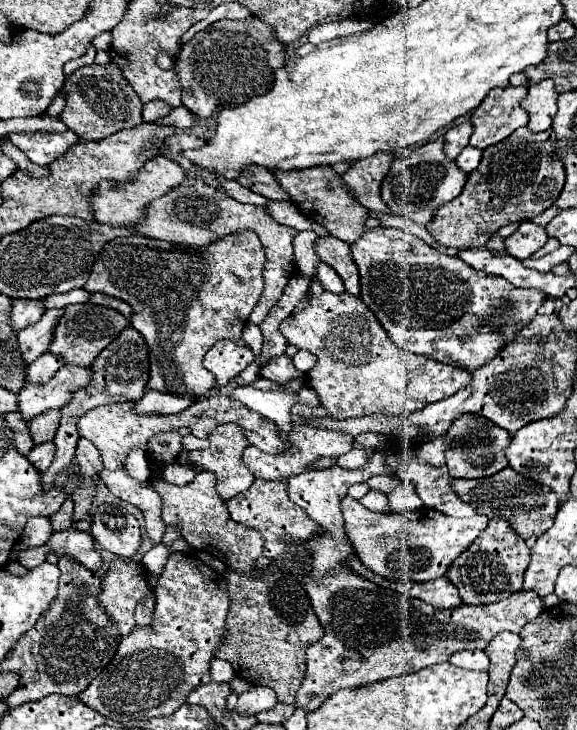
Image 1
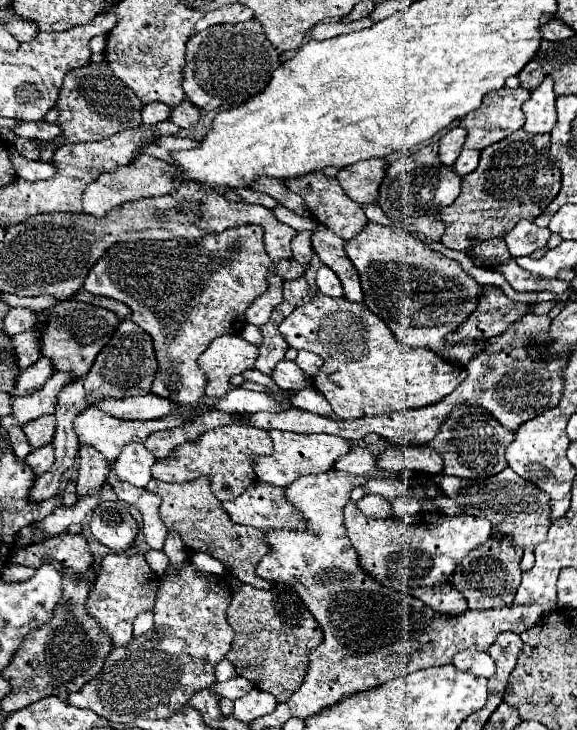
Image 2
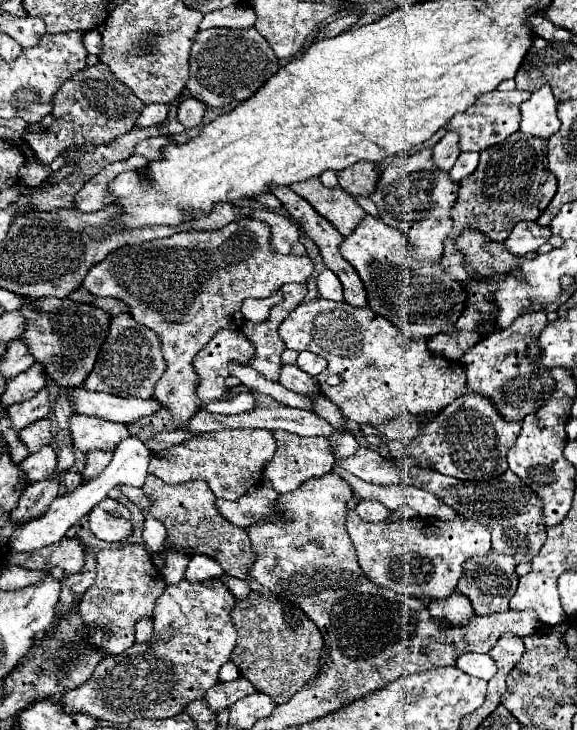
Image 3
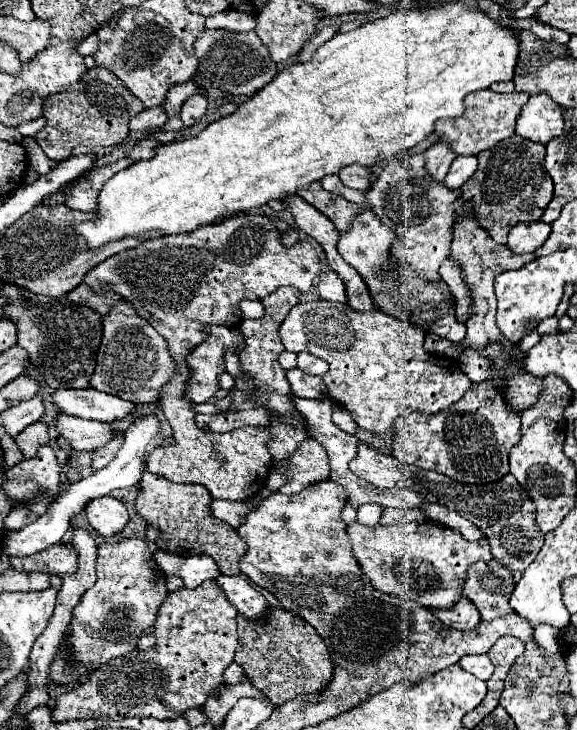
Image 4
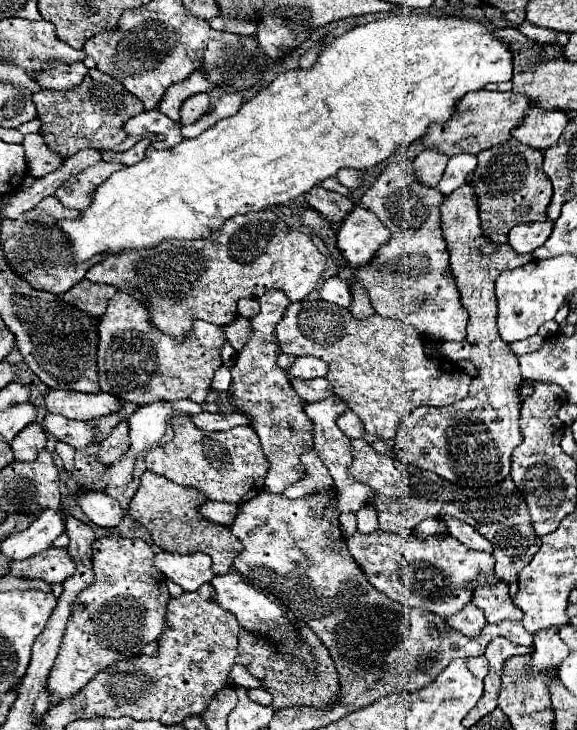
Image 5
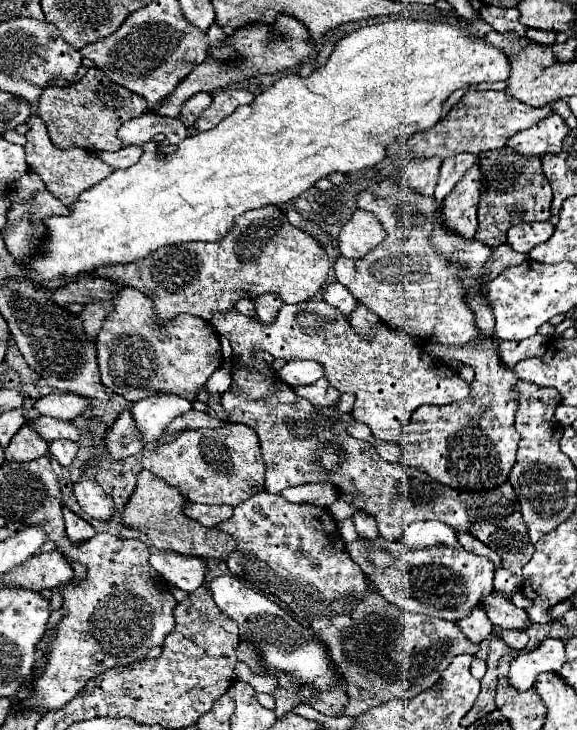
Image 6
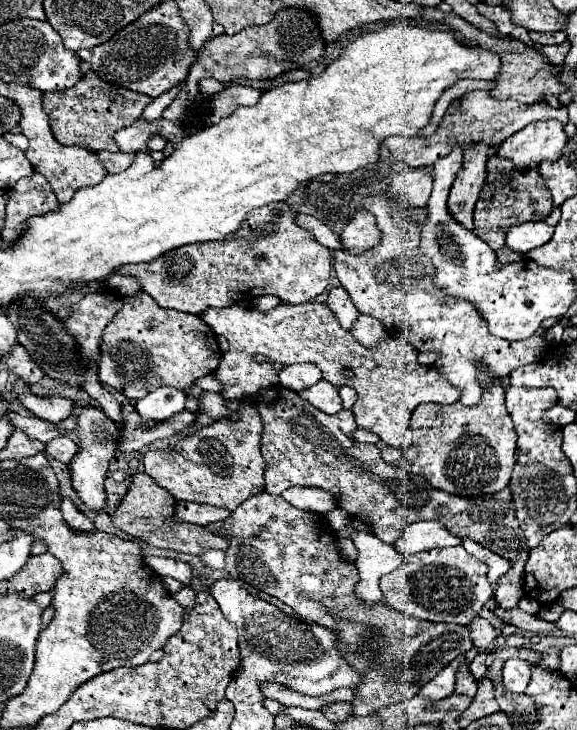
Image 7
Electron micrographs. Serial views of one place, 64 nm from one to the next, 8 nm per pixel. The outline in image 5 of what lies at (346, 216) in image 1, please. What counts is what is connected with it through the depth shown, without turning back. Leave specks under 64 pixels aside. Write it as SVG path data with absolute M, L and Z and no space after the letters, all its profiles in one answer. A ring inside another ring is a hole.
M322 186L308 190L304 194L304 198L314 210L318 210L322 216L326 216L334 224L340 224L354 210L352 200L348 200L336 192L328 192Z

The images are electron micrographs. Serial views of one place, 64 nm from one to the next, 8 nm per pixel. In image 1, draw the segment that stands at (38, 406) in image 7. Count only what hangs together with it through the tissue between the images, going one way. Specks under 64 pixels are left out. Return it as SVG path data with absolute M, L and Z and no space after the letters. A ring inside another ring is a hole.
M148 390L146 396L136 400L136 412L138 414L150 414L150 416L160 416L160 414L178 414L186 408L190 408L196 402L194 396L172 396L166 392L156 392Z

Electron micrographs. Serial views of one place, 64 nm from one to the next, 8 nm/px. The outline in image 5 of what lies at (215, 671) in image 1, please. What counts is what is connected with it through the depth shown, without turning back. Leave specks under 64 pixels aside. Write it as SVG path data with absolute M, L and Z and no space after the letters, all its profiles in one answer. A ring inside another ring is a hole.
M240 664L232 666L232 670L228 674L228 680L230 680L230 684L244 686L244 688L260 688L260 684L262 684L258 678L252 678L250 672L244 666L240 666Z

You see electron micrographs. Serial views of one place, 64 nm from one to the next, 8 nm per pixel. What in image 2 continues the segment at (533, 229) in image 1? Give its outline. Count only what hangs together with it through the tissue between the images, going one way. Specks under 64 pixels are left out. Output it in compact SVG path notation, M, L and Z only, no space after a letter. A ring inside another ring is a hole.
M520 220L506 234L504 240L508 244L510 254L514 258L520 258L520 256L530 256L538 248L544 248L548 238L550 238L550 230L548 228L540 228L534 222L528 222L528 220Z

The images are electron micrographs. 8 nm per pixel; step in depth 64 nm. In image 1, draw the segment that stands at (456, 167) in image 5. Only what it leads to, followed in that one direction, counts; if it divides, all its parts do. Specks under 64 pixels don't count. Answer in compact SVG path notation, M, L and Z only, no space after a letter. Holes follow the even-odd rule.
M466 146L458 158L456 158L456 164L460 166L460 170L464 172L472 172L478 164L480 164L480 158L482 158L482 150L476 150L472 146Z

